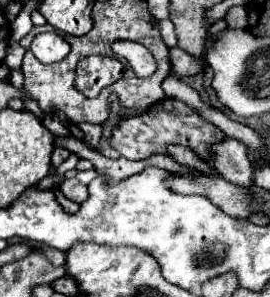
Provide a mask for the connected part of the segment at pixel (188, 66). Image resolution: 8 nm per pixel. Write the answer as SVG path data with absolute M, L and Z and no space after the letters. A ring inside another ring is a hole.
M174 47L170 51L170 59L172 59L172 73L178 75L178 77L200 73L198 71L198 63L194 63L194 59L190 59L190 55L182 53L178 47Z

